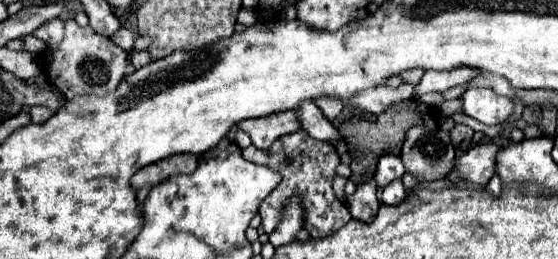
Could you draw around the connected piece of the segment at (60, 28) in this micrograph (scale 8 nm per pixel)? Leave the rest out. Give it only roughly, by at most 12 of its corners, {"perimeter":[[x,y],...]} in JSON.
{"perimeter":[[50,19],[34,31],[48,45],[60,43],[64,35],[64,21]]}

